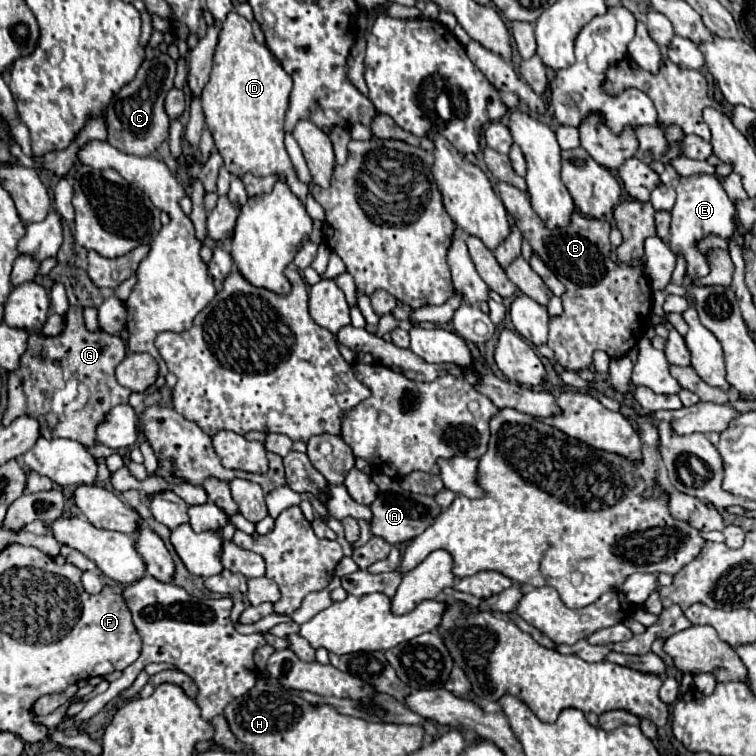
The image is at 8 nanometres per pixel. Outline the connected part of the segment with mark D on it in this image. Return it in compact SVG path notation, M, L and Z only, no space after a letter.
M228 14L218 36L210 82L202 90L202 110L216 150L230 174L278 174L286 178L292 192L298 192L302 182L296 178L284 148L284 114L288 110L290 92L292 78L274 60L272 52L254 40L252 24L240 14Z

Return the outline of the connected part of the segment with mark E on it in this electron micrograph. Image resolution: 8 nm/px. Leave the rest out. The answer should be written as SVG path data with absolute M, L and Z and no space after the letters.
M692 174L676 182L676 204L672 208L670 222L670 250L686 260L686 280L694 282L710 272L706 256L698 250L698 242L708 236L720 236L728 240L736 230L736 206L728 198L722 186L722 178L714 174Z

